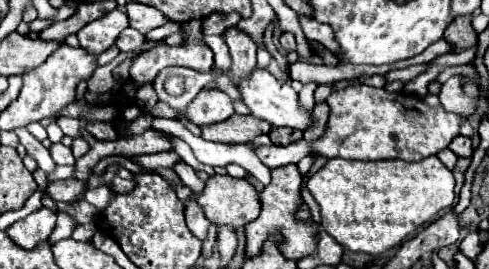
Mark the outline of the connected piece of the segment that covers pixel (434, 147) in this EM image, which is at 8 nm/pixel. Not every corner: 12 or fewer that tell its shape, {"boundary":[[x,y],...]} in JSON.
{"boundary":[[356,81],[322,139],[258,147],[270,169],[326,159],[420,161],[462,115]]}

